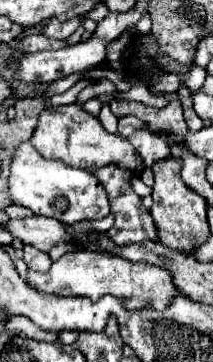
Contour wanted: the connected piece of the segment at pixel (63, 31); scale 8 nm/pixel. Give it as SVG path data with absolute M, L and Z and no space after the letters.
M51 18L47 22L47 26L43 28L43 34L49 38L57 38L57 40L65 40L67 36L71 36L77 28L81 26L81 20L67 20L67 22L59 22L55 18Z

